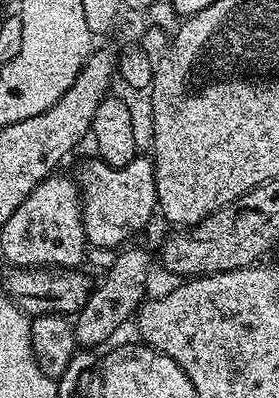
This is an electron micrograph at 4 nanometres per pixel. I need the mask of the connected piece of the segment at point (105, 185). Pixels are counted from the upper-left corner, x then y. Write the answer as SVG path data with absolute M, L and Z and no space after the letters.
M134 157L125 167L112 167L101 160L84 162L78 173L80 211L89 247L112 250L123 247L157 213L156 167L151 157Z

